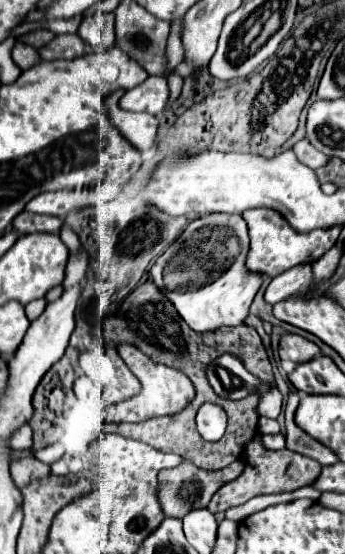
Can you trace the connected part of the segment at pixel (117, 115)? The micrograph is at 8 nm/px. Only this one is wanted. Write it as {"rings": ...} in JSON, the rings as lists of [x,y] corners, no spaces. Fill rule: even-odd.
{"rings":[[[122,91],[112,93],[106,99],[108,111],[110,111],[110,119],[112,123],[120,129],[120,133],[132,141],[132,145],[140,151],[148,151],[156,145],[156,127],[158,127],[158,119],[150,113],[128,113],[118,109],[118,99],[120,99]]]}

